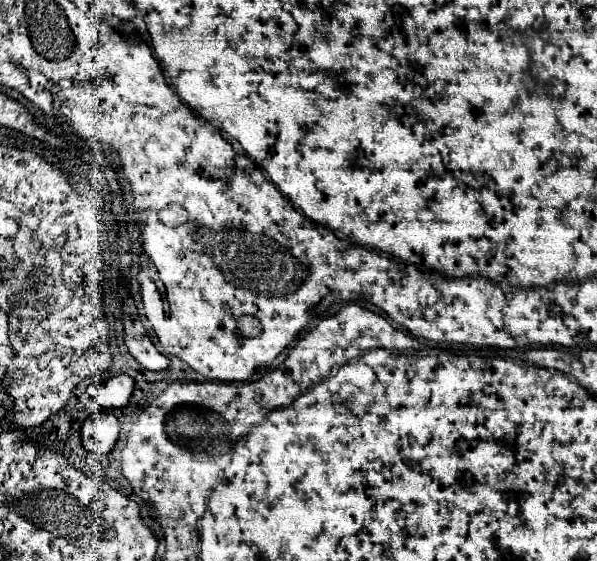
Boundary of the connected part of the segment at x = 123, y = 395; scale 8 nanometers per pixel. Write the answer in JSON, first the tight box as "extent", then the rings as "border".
{"extent":[86,374,134,410],"border":[[[118,374],[114,378],[106,380],[106,382],[90,386],[86,392],[104,410],[112,410],[112,408],[124,408],[124,406],[128,406],[132,390],[134,390],[134,378],[130,378],[126,374]]]}

